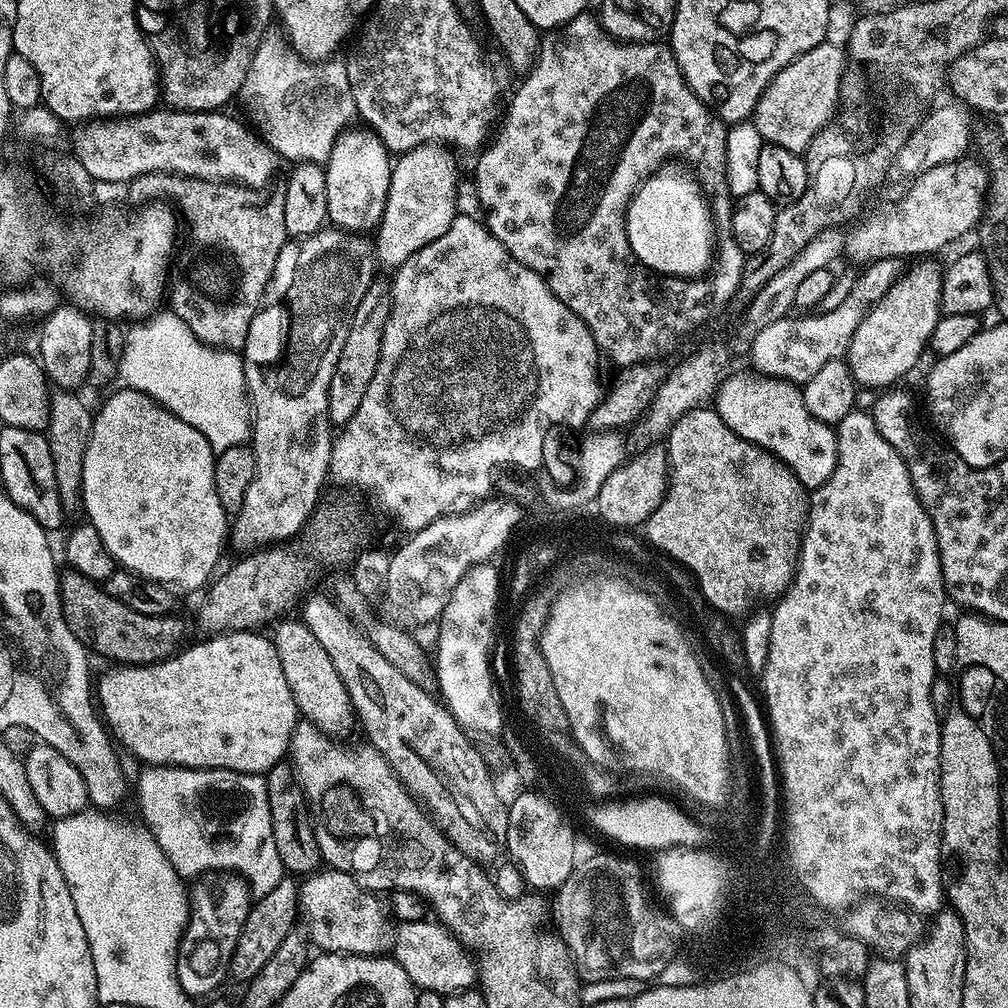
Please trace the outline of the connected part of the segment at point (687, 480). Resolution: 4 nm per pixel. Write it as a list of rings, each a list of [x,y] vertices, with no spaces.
[[[712,406],[695,408],[687,412],[682,418],[678,418],[678,422],[674,422],[674,426],[668,431],[666,451],[668,454],[668,488],[664,491],[660,505],[654,510],[654,514],[650,514],[650,518],[646,522],[649,540],[647,543],[661,548],[665,553],[660,552],[665,557],[673,556],[678,563],[685,564],[689,568],[687,571],[691,573],[698,585],[700,596],[716,611],[723,614],[731,614],[730,612],[734,611],[735,608],[742,607],[744,599],[751,592],[761,592],[764,596],[770,595],[771,592],[783,593],[784,589],[792,583],[793,576],[796,575],[796,566],[800,559],[800,541],[804,534],[810,499],[809,493],[802,486],[802,482],[798,482],[798,478],[792,473],[790,466],[786,466],[777,456],[770,454],[765,448],[759,448],[757,444],[752,444],[746,438],[739,436],[734,429],[726,426],[726,422],[722,422],[720,413]]]

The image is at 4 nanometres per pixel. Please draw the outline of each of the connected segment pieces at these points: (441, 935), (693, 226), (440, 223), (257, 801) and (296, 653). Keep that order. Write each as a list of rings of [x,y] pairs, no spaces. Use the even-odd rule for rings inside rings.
[[[430,920],[403,922],[397,927],[394,958],[404,967],[417,989],[434,990],[441,994],[469,991],[474,984],[473,953],[451,930],[439,922],[431,924]]]
[[[668,162],[657,168],[640,183],[629,200],[628,211],[624,217],[624,225],[628,231],[626,248],[636,256],[645,269],[653,273],[667,277],[700,278],[709,271],[714,262],[714,245],[718,240],[717,233],[712,233],[714,213],[709,197],[704,197],[705,189],[701,181],[691,171],[688,173],[676,164],[679,163]]]
[[[423,144],[410,152],[395,157],[390,178],[390,190],[386,198],[386,210],[374,232],[374,256],[389,270],[395,270],[406,262],[422,246],[442,238],[450,230],[450,222],[456,217],[456,164],[443,147]]]
[[[155,766],[145,767],[143,771],[140,781],[134,784],[134,796],[140,799],[140,812],[144,815],[143,823],[181,878],[200,876],[203,872],[235,874],[246,881],[249,893],[256,898],[270,894],[270,890],[285,879],[286,869],[275,845],[274,826],[270,818],[268,781],[261,773],[225,768]]]
[[[280,618],[271,625],[270,639],[274,650],[278,650],[278,662],[282,662],[282,674],[286,674],[286,682],[290,682],[290,690],[296,699],[296,707],[301,717],[307,718],[320,728],[332,730],[336,720],[349,715],[350,701],[348,691],[334,670],[334,662],[330,662],[330,654],[322,647],[322,642],[310,634],[303,619],[288,620]]]

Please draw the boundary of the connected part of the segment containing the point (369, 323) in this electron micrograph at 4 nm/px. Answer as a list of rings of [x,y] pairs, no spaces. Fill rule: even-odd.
[[[374,282],[363,295],[362,302],[359,303],[358,310],[355,311],[352,319],[350,334],[346,336],[345,345],[342,346],[338,366],[331,378],[326,418],[331,425],[338,428],[344,427],[354,416],[363,395],[366,394],[366,386],[370,384],[370,379],[374,378],[374,371],[377,370],[381,352],[381,336],[388,320],[390,306],[389,293],[379,284]]]

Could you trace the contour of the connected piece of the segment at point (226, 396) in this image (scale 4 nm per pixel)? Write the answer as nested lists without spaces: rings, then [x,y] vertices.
[[[164,310],[141,324],[127,329],[124,338],[124,349],[120,359],[119,383],[125,388],[133,388],[135,392],[156,400],[166,410],[170,410],[182,422],[190,422],[194,430],[198,430],[212,447],[212,451],[219,453],[230,450],[230,446],[248,444],[252,434],[252,417],[250,415],[250,380],[244,377],[245,361],[241,353],[236,350],[217,350],[202,343],[170,310]]]

